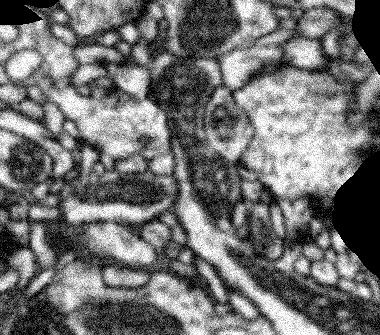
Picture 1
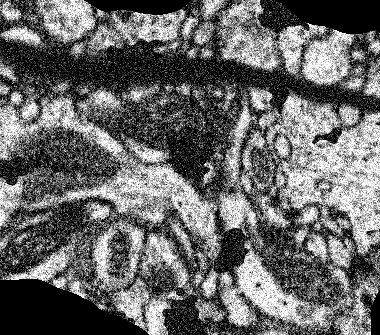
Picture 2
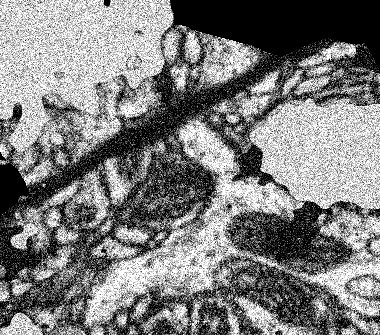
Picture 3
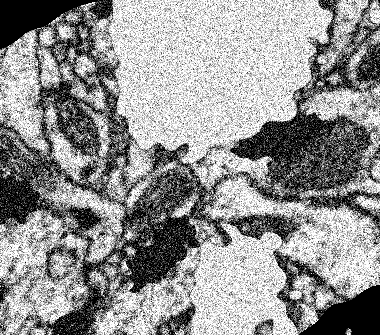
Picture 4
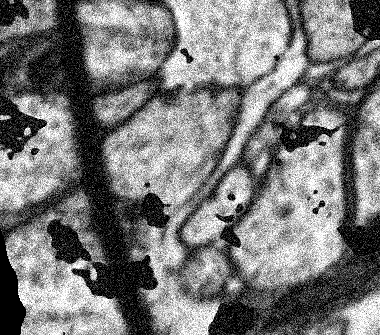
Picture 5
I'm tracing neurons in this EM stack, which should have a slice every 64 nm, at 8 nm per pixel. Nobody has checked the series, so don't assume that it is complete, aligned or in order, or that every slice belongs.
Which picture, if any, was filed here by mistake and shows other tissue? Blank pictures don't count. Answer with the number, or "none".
5

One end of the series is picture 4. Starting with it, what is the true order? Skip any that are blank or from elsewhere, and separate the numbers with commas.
4, 3, 2, 1

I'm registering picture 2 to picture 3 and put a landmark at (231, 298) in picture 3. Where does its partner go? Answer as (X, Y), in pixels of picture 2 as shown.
(102, 230)

